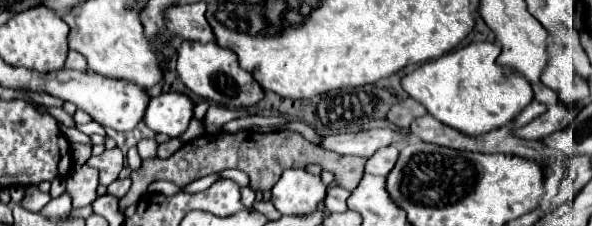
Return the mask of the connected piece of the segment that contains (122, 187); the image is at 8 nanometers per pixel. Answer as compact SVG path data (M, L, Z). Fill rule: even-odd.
M127 177L127 179L117 179L117 181L113 181L113 183L107 187L107 193L111 193L111 195L115 195L115 197L121 199L121 197L129 191L129 185L131 185L129 177Z

